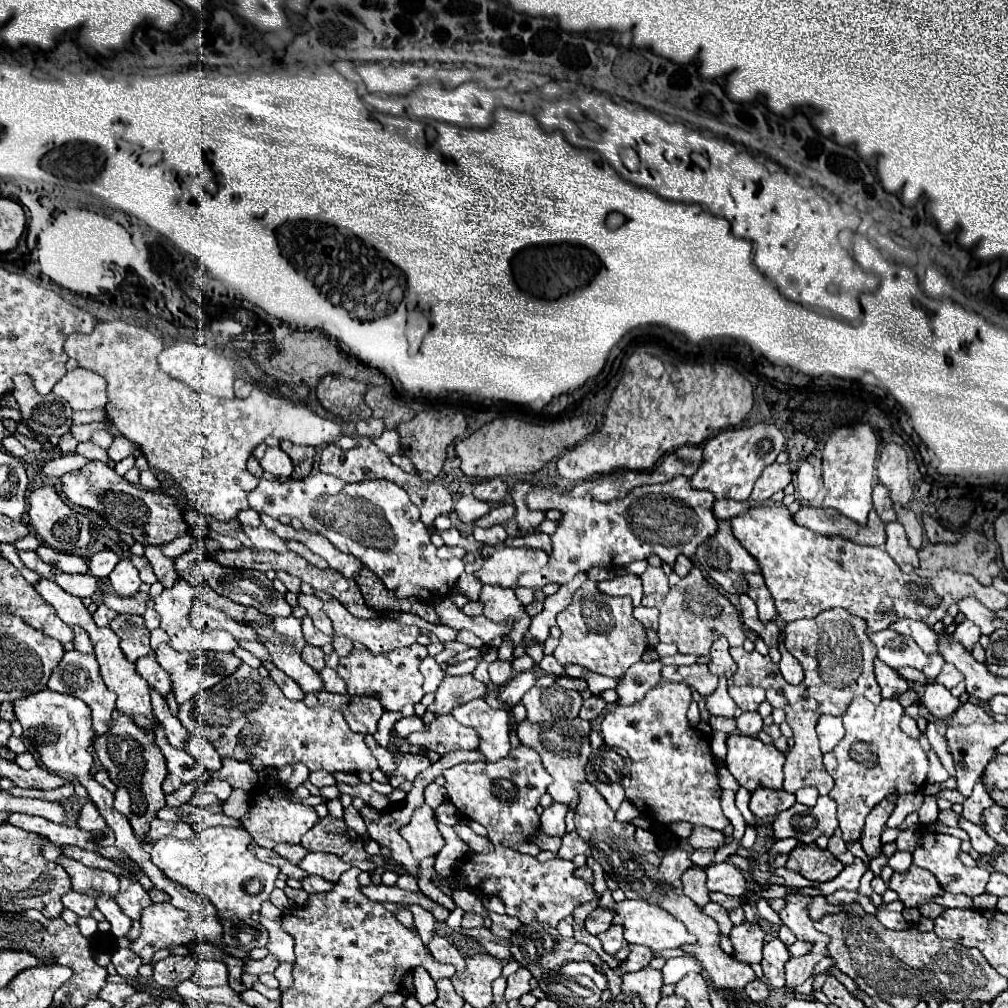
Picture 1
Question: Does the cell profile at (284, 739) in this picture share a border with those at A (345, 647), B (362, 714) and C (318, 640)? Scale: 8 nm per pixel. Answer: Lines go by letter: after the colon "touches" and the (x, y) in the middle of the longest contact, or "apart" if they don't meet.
A: apart
B: touches (340, 713)
C: apart

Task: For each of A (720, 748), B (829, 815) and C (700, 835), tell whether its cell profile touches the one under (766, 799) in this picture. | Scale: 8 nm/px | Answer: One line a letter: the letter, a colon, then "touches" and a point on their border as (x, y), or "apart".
A: apart
B: touches (786, 808)
C: apart

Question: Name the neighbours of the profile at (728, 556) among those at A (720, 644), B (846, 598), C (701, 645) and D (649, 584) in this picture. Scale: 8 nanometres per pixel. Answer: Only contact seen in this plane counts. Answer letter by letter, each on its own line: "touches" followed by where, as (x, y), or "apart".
A: apart
B: touches (744, 546)
C: touches (702, 570)
D: apart

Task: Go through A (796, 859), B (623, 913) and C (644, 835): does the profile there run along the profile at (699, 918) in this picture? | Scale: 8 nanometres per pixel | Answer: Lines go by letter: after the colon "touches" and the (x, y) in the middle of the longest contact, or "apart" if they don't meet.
A: apart
B: touches (669, 914)
C: touches (640, 846)

